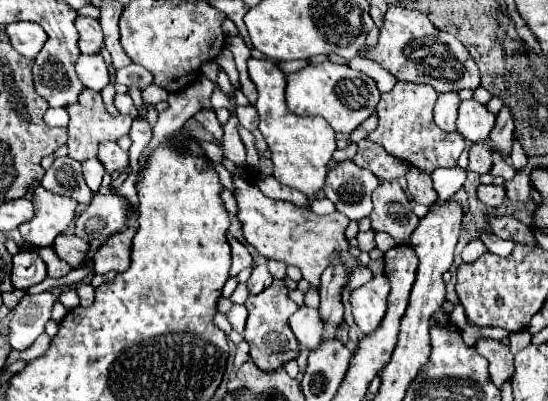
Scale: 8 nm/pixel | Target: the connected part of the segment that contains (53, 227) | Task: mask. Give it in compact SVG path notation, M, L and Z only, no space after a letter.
M42 185L34 189L32 195L34 203L34 219L28 223L22 223L20 235L24 241L36 245L36 247L50 247L56 239L56 235L64 233L70 221L76 213L76 201L50 193Z

